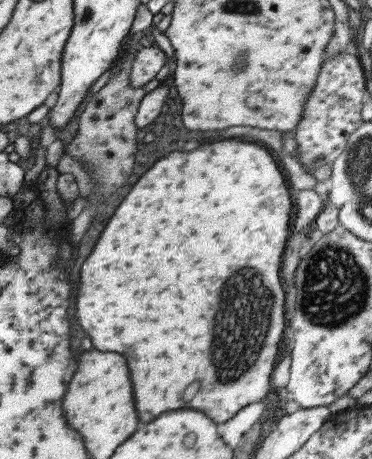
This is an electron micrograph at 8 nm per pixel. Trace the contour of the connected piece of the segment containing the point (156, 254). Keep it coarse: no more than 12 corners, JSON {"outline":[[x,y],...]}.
{"outline":[[232,139],[166,155],[80,269],[140,421],[265,399],[292,199]]}

